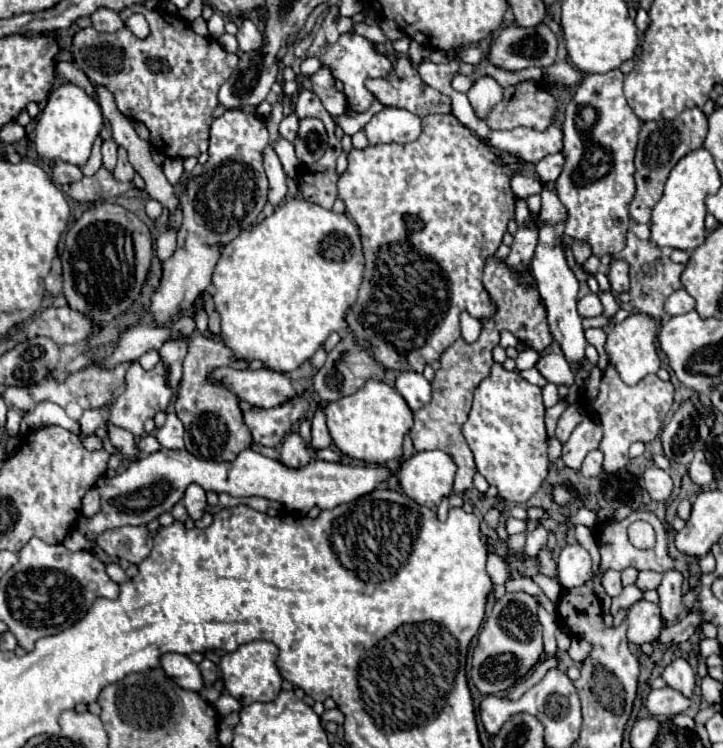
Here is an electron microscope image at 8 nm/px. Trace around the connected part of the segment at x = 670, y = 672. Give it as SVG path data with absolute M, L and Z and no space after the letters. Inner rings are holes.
M677 657L675 661L671 661L665 671L663 671L663 681L667 683L667 687L679 691L681 695L687 695L687 697L693 697L693 689L695 689L695 675L693 675L693 669L691 665Z

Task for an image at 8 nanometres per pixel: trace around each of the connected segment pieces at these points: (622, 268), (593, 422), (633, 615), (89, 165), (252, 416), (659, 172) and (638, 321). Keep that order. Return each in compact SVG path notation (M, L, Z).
M613 261L607 277L609 277L613 293L629 291L629 267L625 261Z
M587 415L577 427L575 431L571 433L569 441L563 443L563 453L561 453L561 459L567 467L571 469L579 469L585 455L593 449L599 447L599 441L603 439L603 429L601 429L601 423L599 419Z
M641 599L639 603L635 603L629 613L627 613L627 639L635 645L643 645L643 643L653 643L663 627L661 621L661 613L659 607L655 603L649 603L645 599Z
M97 137L95 139L95 143L93 143L93 151L91 151L91 157L89 157L89 161L81 167L81 171L83 171L83 175L93 175L99 167L101 167L101 143L103 143L103 139L101 137Z
M299 393L279 407L253 407L249 411L243 411L243 421L251 429L253 441L265 447L275 447L307 415L309 407L311 401Z
M697 107L685 109L673 121L647 121L647 123L643 123L641 135L639 135L639 145L637 145L637 155L635 155L637 191L635 191L635 197L629 205L629 215L635 223L649 223L651 221L651 211L663 195L663 185L667 181L669 171L675 167L675 163L683 155L699 149L705 141L705 135L707 135L707 117Z
M643 313L629 315L625 321L621 321L609 331L605 341L605 353L609 357L609 363L617 369L621 381L625 381L627 385L635 385L645 375L657 373L661 367L659 345L657 345L657 321Z

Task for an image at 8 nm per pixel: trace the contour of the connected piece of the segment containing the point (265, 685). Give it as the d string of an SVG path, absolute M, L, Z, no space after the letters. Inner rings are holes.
M251 641L243 643L243 647L237 647L231 653L225 653L219 659L219 669L221 669L221 681L223 689L227 689L229 695L233 695L241 705L251 705L251 703L269 703L279 695L281 691L281 675L275 667L275 657L277 657L277 647L267 641Z

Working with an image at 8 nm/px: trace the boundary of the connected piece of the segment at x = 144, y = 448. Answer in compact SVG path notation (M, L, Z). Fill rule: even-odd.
M145 435L145 437L141 437L141 441L137 443L137 447L139 447L139 451L141 451L143 455L149 455L149 453L155 453L155 451L161 449L161 445L157 443L157 439L155 439L153 435Z

